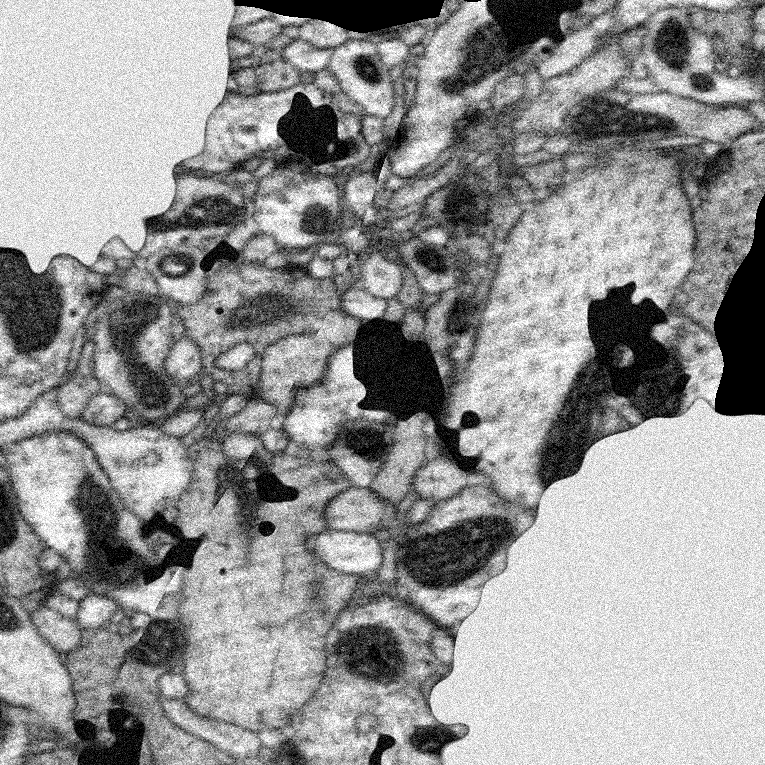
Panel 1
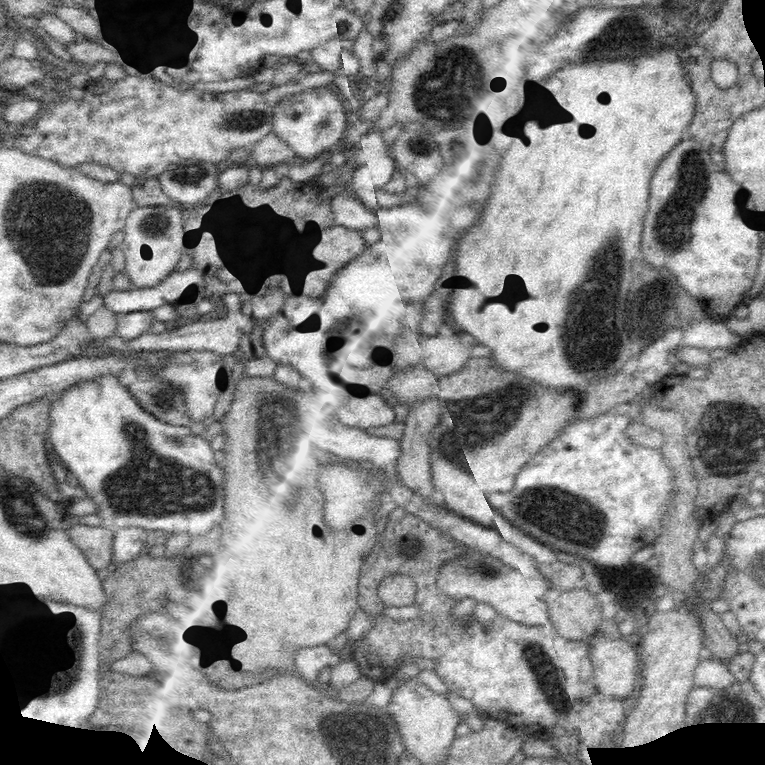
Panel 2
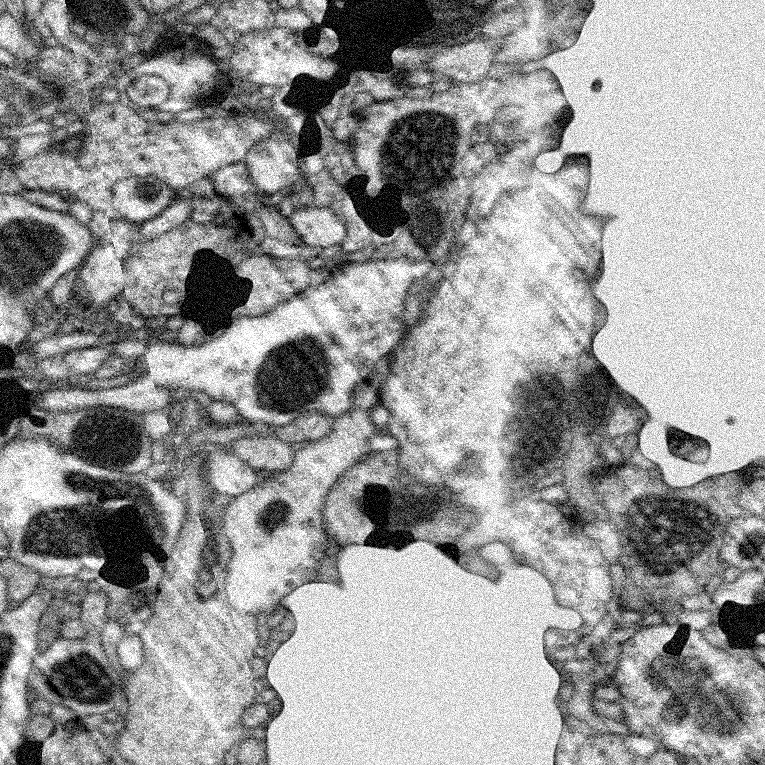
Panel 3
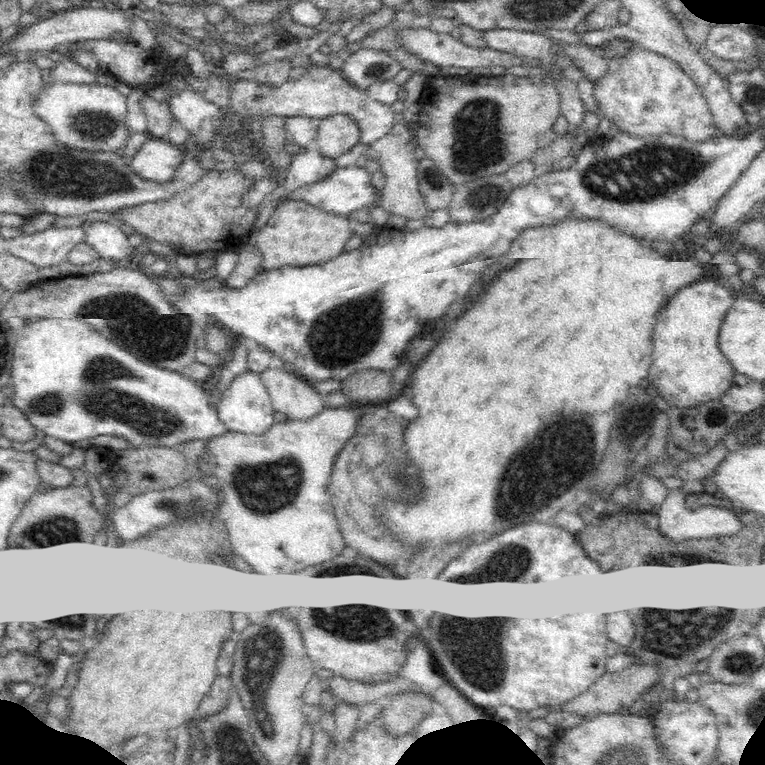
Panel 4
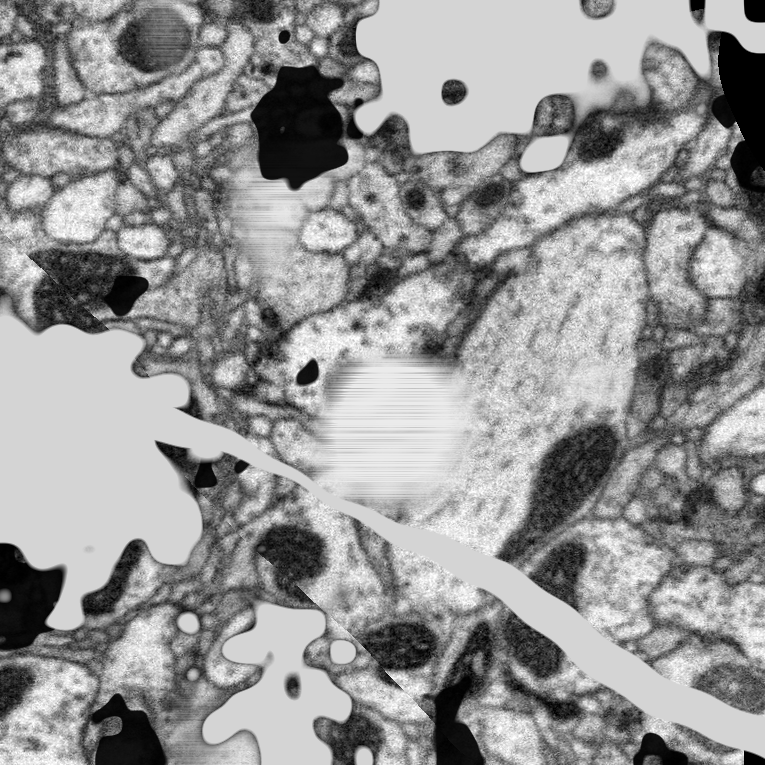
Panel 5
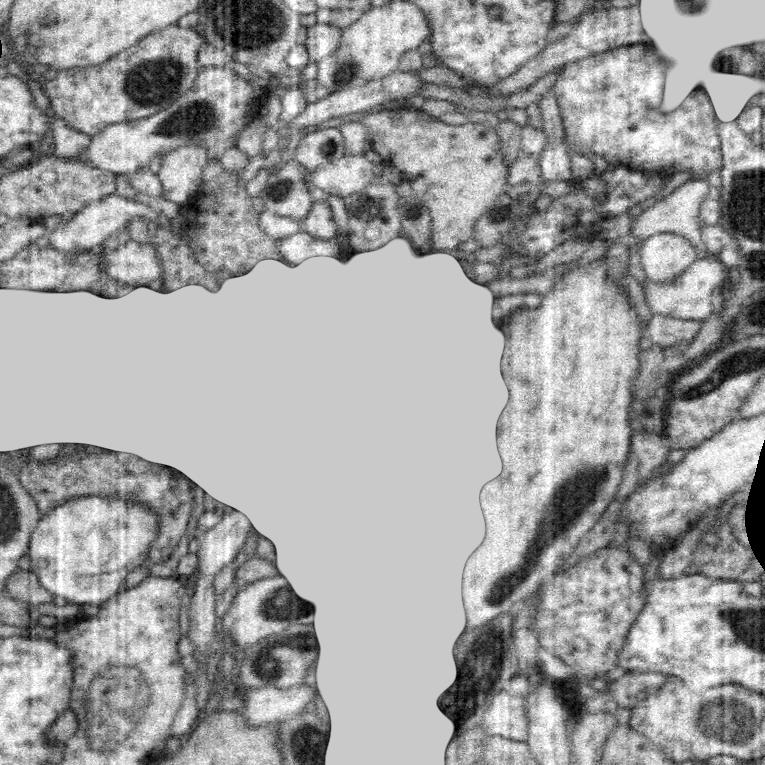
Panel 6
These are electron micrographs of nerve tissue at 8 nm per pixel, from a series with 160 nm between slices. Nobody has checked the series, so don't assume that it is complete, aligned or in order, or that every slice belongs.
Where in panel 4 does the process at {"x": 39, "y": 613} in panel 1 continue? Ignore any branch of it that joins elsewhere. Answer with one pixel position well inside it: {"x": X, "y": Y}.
{"x": 16, "y": 426}

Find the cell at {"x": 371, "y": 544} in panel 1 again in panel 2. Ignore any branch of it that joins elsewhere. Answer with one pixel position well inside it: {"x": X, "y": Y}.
{"x": 342, "y": 441}

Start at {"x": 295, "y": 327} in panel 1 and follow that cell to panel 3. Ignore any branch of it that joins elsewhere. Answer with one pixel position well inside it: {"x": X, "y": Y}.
{"x": 166, "y": 263}

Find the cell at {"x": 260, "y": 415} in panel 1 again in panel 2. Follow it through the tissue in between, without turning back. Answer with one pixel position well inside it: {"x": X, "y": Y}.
{"x": 223, "y": 336}

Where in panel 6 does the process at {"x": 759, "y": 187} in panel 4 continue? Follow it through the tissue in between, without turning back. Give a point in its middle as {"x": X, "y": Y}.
{"x": 678, "y": 214}

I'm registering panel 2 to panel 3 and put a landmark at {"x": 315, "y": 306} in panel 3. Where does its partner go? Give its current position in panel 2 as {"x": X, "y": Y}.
{"x": 364, "y": 272}

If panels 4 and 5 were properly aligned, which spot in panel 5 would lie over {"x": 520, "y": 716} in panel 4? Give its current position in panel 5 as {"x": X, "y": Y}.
{"x": 602, "y": 695}

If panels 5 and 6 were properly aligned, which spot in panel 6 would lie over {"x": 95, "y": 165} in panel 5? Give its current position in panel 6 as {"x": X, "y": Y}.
{"x": 95, "y": 194}

